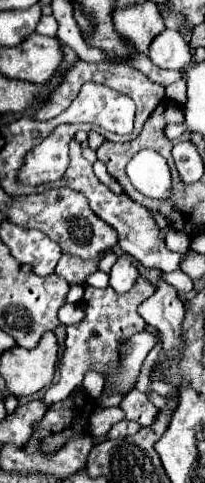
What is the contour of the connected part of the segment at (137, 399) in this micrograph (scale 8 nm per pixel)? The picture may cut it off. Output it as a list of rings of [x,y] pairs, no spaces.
[[[136,388],[126,394],[126,398],[120,402],[120,408],[126,412],[128,420],[138,422],[140,426],[150,426],[154,418],[158,418],[158,408],[148,400],[146,394],[138,392]]]

